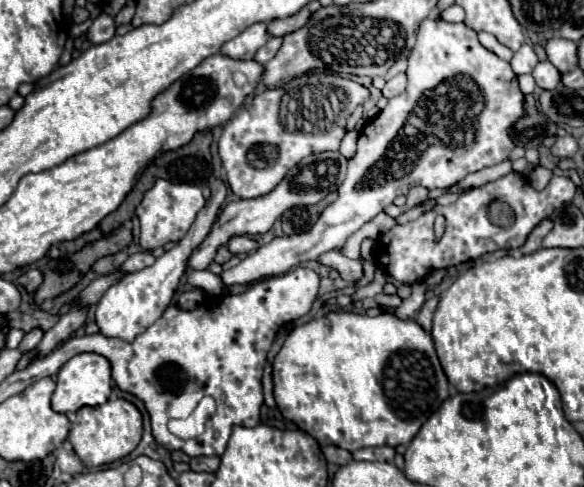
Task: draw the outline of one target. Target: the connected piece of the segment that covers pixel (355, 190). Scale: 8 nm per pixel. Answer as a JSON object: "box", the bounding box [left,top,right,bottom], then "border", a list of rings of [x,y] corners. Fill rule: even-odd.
{"box":[221,19,523,285],"border":[[[425,19],[419,27],[417,43],[409,55],[407,79],[407,89],[399,97],[393,97],[389,105],[359,133],[357,155],[349,161],[347,177],[337,189],[339,197],[323,209],[317,223],[305,233],[275,237],[271,243],[249,253],[237,267],[221,273],[225,285],[249,285],[263,277],[283,275],[291,267],[313,261],[331,249],[343,247],[349,235],[391,205],[397,195],[407,195],[411,187],[423,185],[427,189],[445,189],[461,181],[465,175],[497,165],[509,157],[515,147],[509,131],[523,115],[523,93],[511,65],[483,47],[475,29],[465,23]]]}

